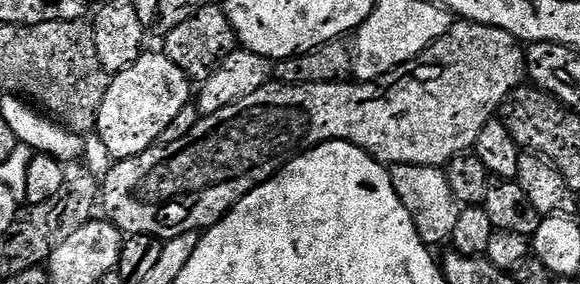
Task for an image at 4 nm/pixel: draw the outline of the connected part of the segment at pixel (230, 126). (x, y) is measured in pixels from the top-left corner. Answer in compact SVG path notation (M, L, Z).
M461 18L452 24L441 38L419 53L413 60L390 70L385 76L378 77L377 80L365 83L350 82L351 84L345 84L349 82L334 82L331 84L270 82L264 84L262 88L255 90L255 94L247 94L247 98L227 106L214 116L201 116L195 130L191 130L191 134L179 138L179 142L154 146L138 156L116 161L103 176L103 191L100 193L99 200L103 208L105 204L104 219L129 236L157 236L163 242L175 238L179 234L200 233L202 230L208 230L213 225L218 224L245 195L251 190L255 190L263 182L270 180L271 177L276 176L296 156L300 156L301 153L308 152L310 148L317 148L320 144L326 144L332 140L346 140L349 144L359 146L368 156L372 156L374 160L380 160L386 166L395 164L444 166L454 156L460 156L461 153L472 149L474 142L479 138L479 130L483 130L483 126L487 126L487 122L498 115L499 109L510 99L513 89L522 87L526 76L525 48L522 41L516 40L511 34L507 34L507 30L499 30L495 26L476 24L473 20Z

